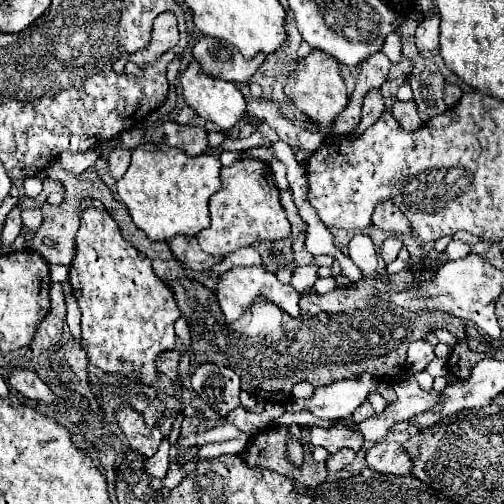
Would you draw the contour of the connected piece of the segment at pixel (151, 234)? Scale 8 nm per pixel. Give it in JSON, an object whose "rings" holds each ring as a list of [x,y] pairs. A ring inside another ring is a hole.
{"rings":[[[145,144],[145,146],[137,146],[133,150],[131,166],[127,168],[121,182],[117,182],[117,194],[119,194],[121,202],[127,206],[135,226],[141,228],[149,240],[165,240],[167,242],[169,238],[173,238],[177,234],[197,236],[201,230],[205,230],[209,226],[207,204],[209,204],[209,198],[221,186],[219,170],[221,170],[221,162],[219,162],[219,156],[215,156],[215,154],[203,152],[199,156],[187,156],[187,154],[181,154],[181,150]]]}

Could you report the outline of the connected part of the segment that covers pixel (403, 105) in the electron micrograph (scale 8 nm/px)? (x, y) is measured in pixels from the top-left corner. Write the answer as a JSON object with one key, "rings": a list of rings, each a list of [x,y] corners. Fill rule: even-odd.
{"rings":[[[395,100],[393,108],[391,108],[391,114],[393,114],[393,118],[399,122],[399,126],[403,130],[417,130],[417,128],[421,128],[421,120],[417,116],[417,106],[415,106],[413,100],[411,102]]]}

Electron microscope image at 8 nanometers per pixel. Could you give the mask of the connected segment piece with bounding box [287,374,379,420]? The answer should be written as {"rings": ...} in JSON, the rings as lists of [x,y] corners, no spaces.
{"rings":[[[361,374],[361,378],[351,378],[333,382],[323,388],[315,388],[315,394],[307,400],[291,400],[287,404],[289,412],[309,410],[317,418],[337,420],[349,418],[369,396],[371,390],[377,390],[379,382],[373,382],[369,374]]]}

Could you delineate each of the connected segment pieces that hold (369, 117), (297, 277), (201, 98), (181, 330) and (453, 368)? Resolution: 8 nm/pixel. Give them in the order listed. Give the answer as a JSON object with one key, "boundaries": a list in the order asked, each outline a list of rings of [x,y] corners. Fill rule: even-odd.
{"boundaries":[[[[371,90],[365,100],[363,100],[363,116],[361,116],[361,122],[359,126],[351,132],[351,136],[361,136],[361,132],[365,132],[371,124],[375,124],[379,120],[379,116],[383,114],[385,110],[385,100],[381,96],[381,90]]],[[[311,262],[307,266],[299,266],[295,272],[293,272],[293,278],[291,278],[291,286],[295,286],[295,290],[303,292],[303,290],[311,290],[315,280],[319,278],[317,276],[317,264]]],[[[191,62],[189,68],[181,74],[179,80],[181,80],[183,98],[185,98],[187,106],[191,106],[197,112],[197,116],[213,122],[221,132],[229,132],[245,116],[245,98],[235,88],[235,84],[221,82],[221,80],[213,80],[213,78],[205,76],[201,72],[201,68],[197,66],[197,62]]],[[[181,315],[174,324],[174,330],[176,336],[179,336],[183,340],[183,344],[189,348],[189,342],[191,342],[191,331],[188,322],[184,315]]],[[[463,338],[455,346],[455,350],[453,350],[451,358],[449,358],[449,372],[455,374],[459,380],[467,380],[471,376],[471,368],[479,362],[479,358],[482,360],[485,358],[485,354],[471,352],[469,346],[467,346],[467,338]]]]}

